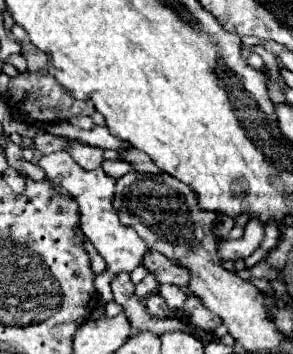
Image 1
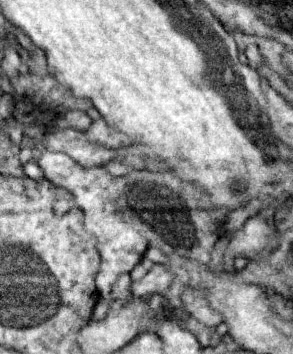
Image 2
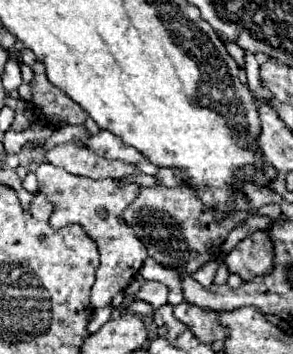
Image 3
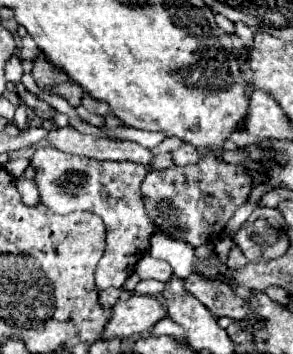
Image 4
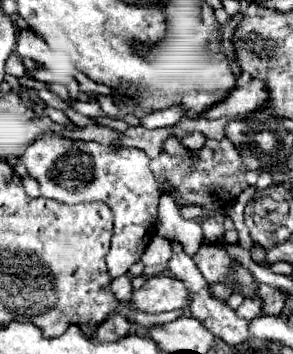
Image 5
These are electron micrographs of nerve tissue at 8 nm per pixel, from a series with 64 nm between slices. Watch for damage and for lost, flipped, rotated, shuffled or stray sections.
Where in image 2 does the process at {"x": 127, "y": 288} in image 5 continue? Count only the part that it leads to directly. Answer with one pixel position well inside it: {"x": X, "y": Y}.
{"x": 103, "y": 307}

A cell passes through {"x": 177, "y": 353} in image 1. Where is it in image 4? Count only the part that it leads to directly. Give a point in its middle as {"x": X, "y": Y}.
{"x": 168, "y": 327}

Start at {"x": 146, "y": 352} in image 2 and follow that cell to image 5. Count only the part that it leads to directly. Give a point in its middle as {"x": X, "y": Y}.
{"x": 185, "y": 334}

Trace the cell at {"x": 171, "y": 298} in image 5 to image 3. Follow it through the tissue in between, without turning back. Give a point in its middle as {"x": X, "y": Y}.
{"x": 118, "y": 338}

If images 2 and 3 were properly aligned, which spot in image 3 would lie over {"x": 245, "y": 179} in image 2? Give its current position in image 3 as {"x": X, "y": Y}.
{"x": 242, "y": 199}

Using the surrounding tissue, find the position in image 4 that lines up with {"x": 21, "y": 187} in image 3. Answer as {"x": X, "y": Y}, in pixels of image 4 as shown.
{"x": 24, "y": 174}

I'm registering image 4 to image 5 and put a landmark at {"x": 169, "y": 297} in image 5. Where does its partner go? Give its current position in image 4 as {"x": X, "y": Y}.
{"x": 159, "y": 312}

